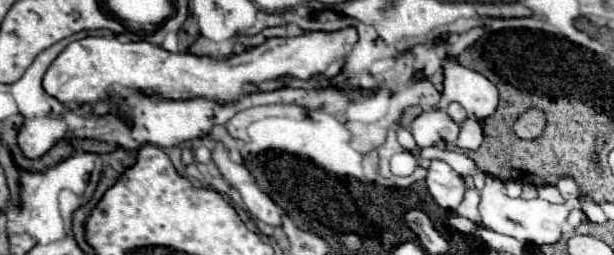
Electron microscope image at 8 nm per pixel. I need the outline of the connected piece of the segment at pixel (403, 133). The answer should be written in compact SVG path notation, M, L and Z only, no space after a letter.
M397 124L397 140L399 140L399 144L401 144L405 150L409 150L409 152L419 150L417 142L413 140L411 130L409 130L409 128L405 128L405 126L401 126L401 124Z

